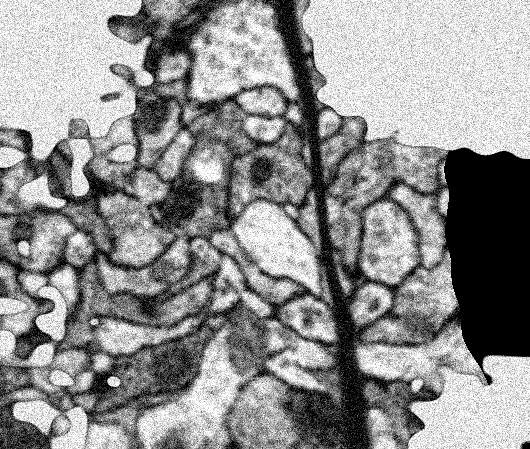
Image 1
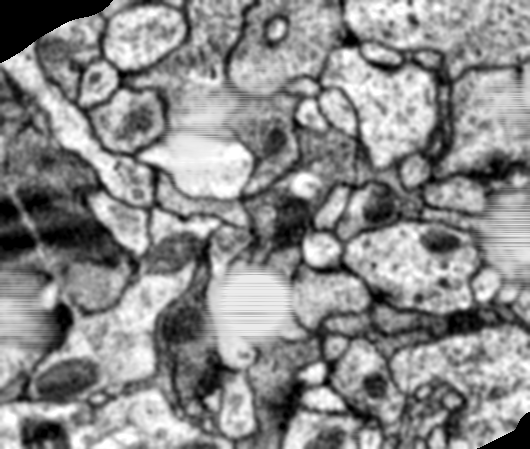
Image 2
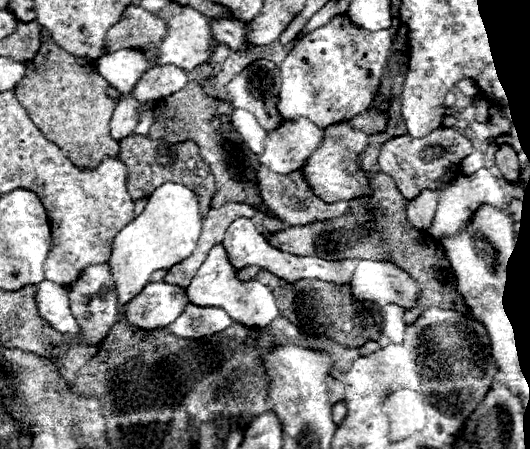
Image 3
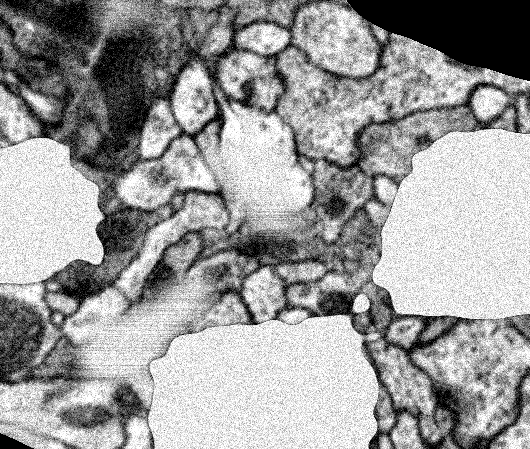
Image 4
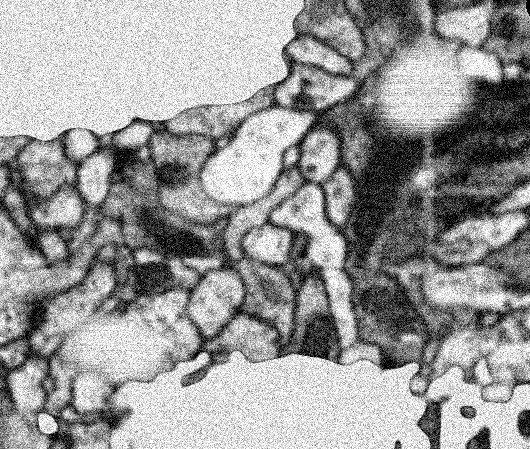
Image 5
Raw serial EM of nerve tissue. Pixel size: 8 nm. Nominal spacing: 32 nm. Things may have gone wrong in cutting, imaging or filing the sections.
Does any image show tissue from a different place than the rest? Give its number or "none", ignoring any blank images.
none

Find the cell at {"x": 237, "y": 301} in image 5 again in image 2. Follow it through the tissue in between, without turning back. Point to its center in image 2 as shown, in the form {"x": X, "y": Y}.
{"x": 322, "y": 252}

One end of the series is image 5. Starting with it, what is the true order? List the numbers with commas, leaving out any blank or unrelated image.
5, 3, 4, 2, 1

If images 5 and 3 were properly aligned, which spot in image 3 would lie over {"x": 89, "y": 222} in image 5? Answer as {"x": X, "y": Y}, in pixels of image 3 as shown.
{"x": 203, "y": 69}

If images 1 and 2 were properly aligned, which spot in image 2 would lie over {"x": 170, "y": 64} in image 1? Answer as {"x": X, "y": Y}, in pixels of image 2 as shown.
{"x": 416, "y": 175}

